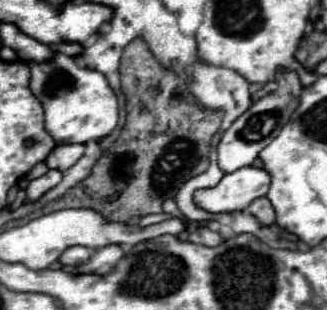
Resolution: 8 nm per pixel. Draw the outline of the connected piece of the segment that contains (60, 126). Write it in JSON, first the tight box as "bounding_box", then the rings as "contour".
{"bounding_box":[30,53,118,143],"contour":[[[56,53],[52,61],[30,63],[30,89],[44,107],[46,131],[56,143],[88,143],[108,137],[118,123],[118,99],[98,71],[80,67],[74,57]]]}

